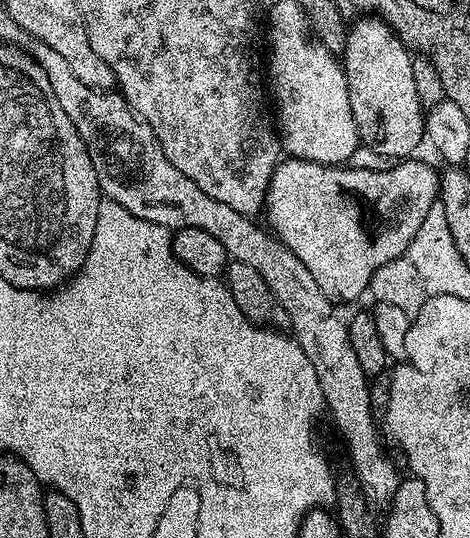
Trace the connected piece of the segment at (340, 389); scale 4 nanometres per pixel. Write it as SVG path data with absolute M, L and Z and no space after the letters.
M36 41L31 44L30 54L33 59L39 63L40 68L46 73L62 109L70 117L70 121L76 126L76 131L82 137L82 141L88 150L90 161L94 165L94 173L98 177L98 185L101 192L107 198L113 199L122 209L130 209L134 217L154 221L158 225L169 229L179 229L181 227L193 227L194 229L206 229L213 237L218 237L226 249L229 260L254 265L258 273L262 273L262 281L270 285L274 297L286 309L290 317L290 331L294 336L296 343L310 357L310 365L314 365L314 373L318 373L318 385L324 394L324 402L327 410L332 410L332 419L336 422L336 427L340 430L340 435L344 438L344 447L348 450L348 459L352 462L352 467L356 470L354 475L355 482L360 484L361 491L373 504L387 505L392 502L394 493L398 489L401 476L398 474L397 467L392 463L389 452L384 452L384 447L380 444L380 435L376 432L378 420L373 417L370 409L370 379L365 375L362 365L358 365L358 353L354 353L354 345L350 345L348 336L347 322L336 316L333 300L318 289L318 281L310 277L310 269L298 261L294 254L285 243L281 243L279 238L271 230L259 227L255 218L238 213L238 209L230 209L230 205L224 205L222 201L214 201L210 193L202 193L182 169L178 169L172 163L171 159L166 157L158 137L150 124L144 122L135 111L129 107L128 102L123 95L112 89L97 89L90 85L82 85L78 77L69 71L66 61L50 49L50 45Z

